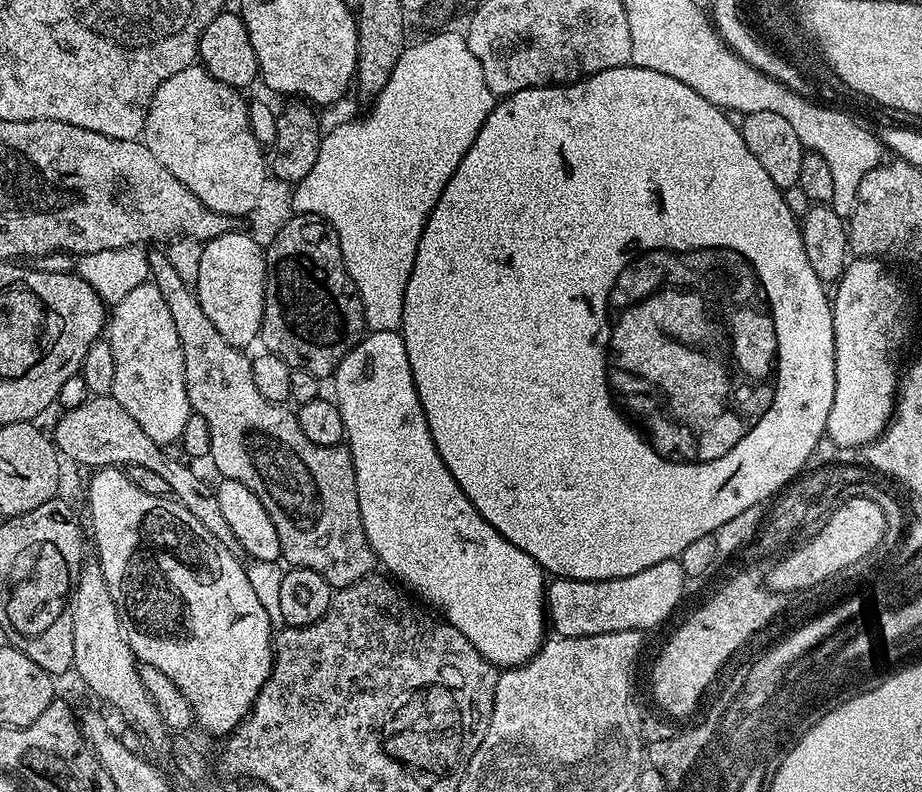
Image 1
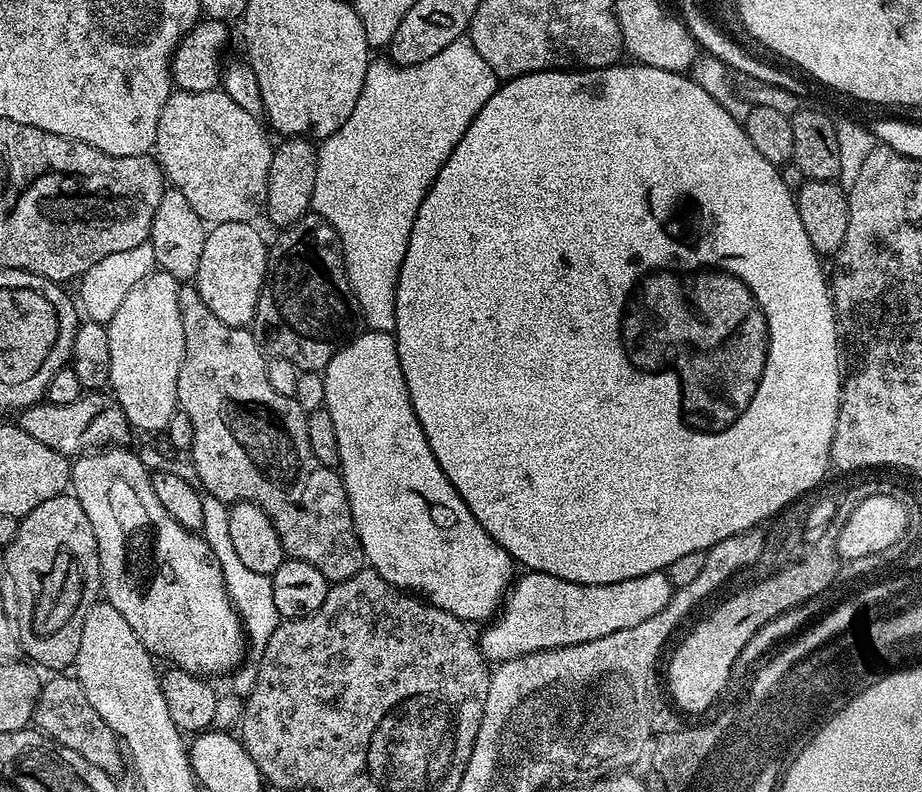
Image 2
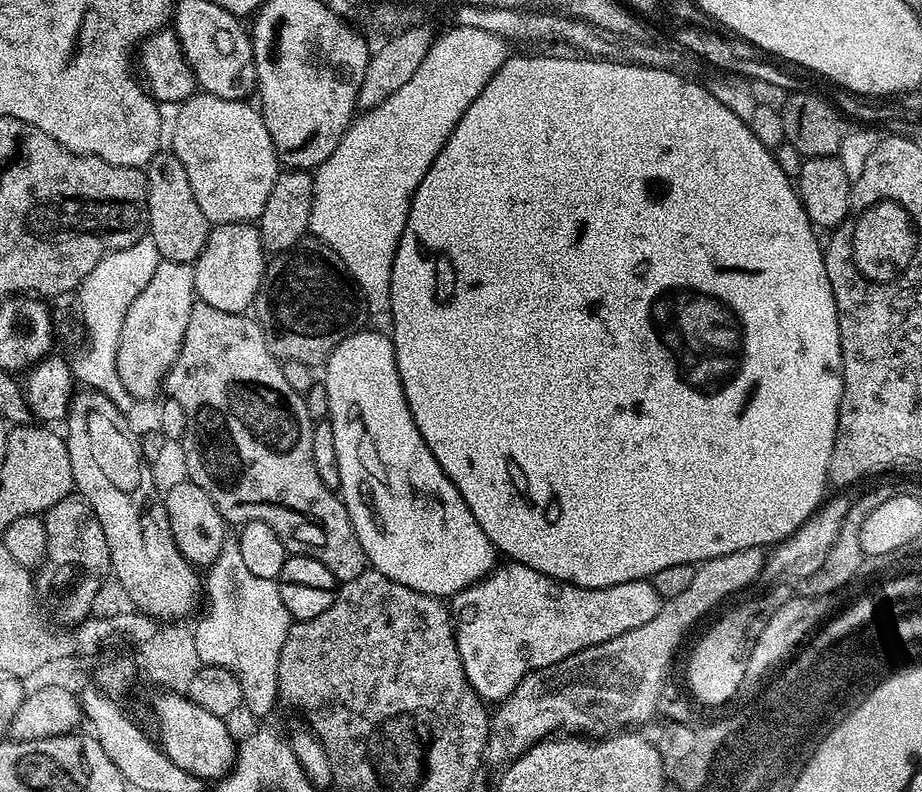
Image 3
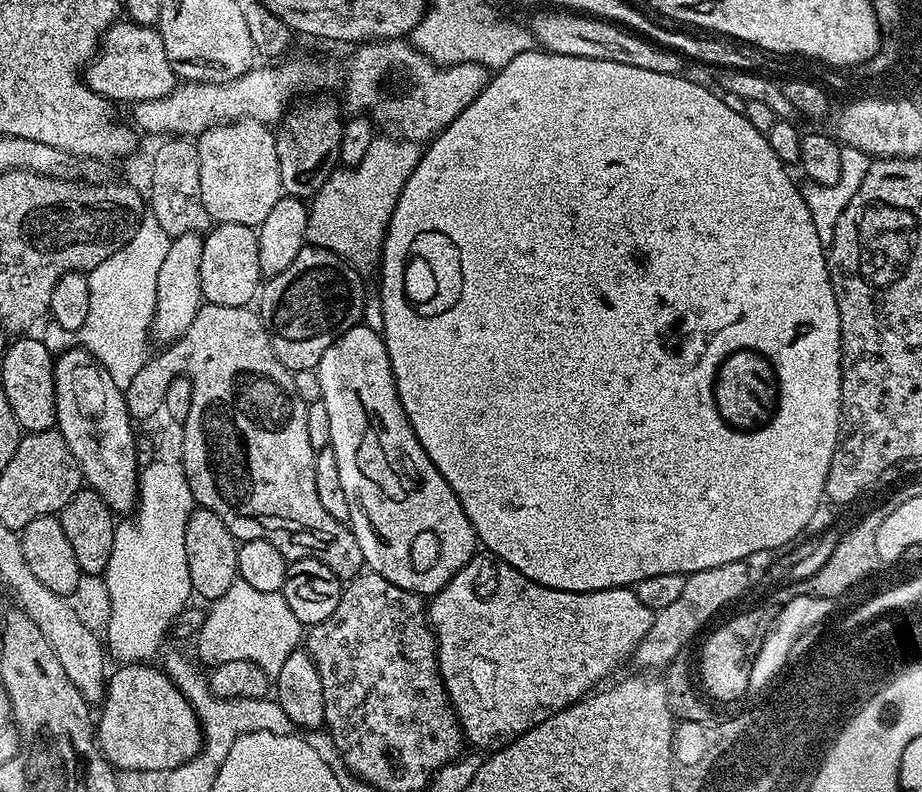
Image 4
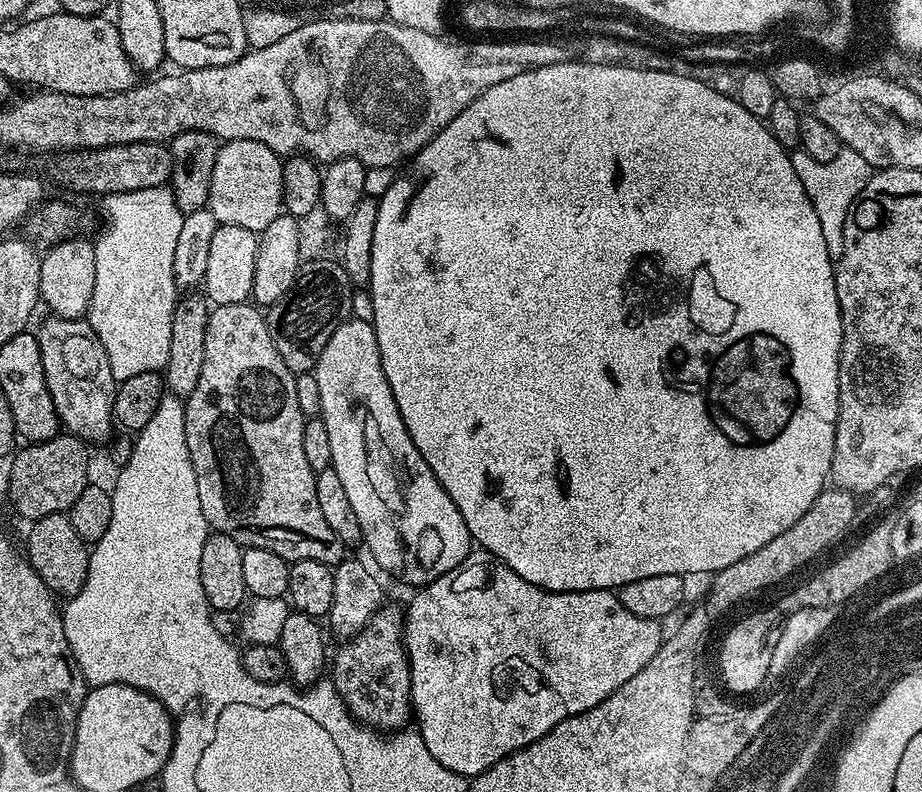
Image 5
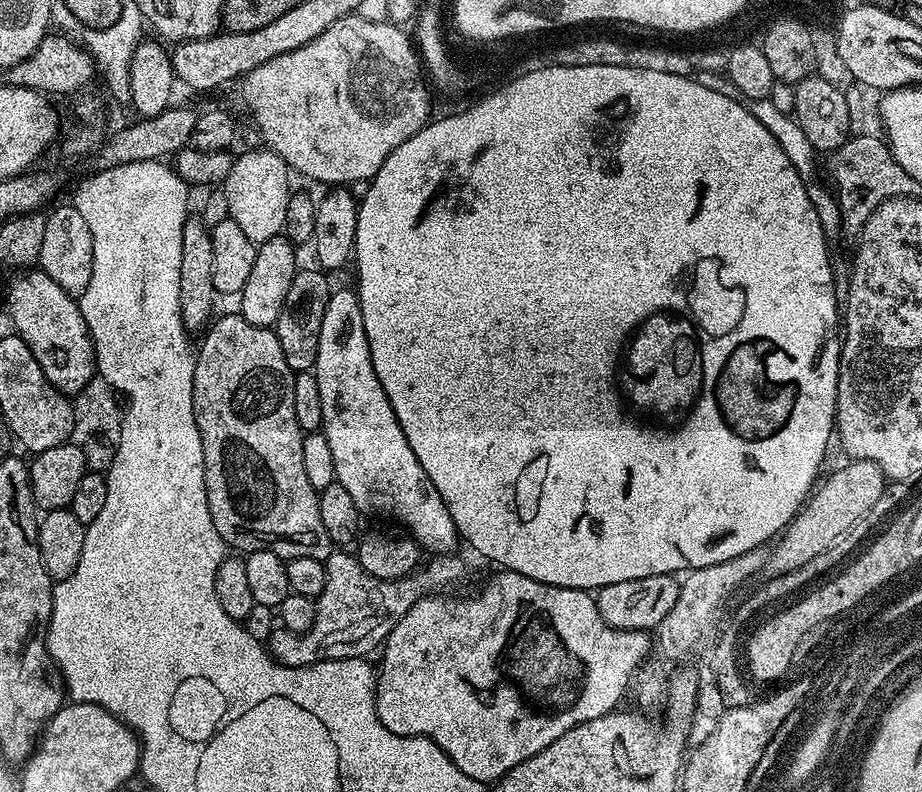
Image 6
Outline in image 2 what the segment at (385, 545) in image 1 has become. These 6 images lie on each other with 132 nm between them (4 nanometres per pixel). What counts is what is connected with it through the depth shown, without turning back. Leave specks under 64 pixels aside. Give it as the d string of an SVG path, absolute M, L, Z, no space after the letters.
M361 331L354 339L349 340L344 347L336 351L334 358L330 358L328 367L323 369L322 375L326 382L324 407L328 409L330 418L334 418L334 431L338 433L339 471L342 473L344 488L348 492L350 510L352 511L360 545L364 551L365 561L386 582L390 582L396 588L409 594L426 598L427 603L454 614L462 621L491 621L501 611L502 605L510 591L510 585L514 580L514 571L512 572L514 561L512 557L506 554L506 550L502 550L502 546L498 546L498 542L494 542L494 538L490 538L490 534L486 534L486 530L482 530L478 518L474 518L474 514L470 514L466 502L460 497L458 490L454 490L454 486L450 482L450 478L446 478L442 466L438 466L438 458L434 458L434 450L430 450L430 442L426 442L426 434L422 430L422 426L414 414L414 406L410 402L406 378L402 374L402 366L398 358L395 335L390 332Z

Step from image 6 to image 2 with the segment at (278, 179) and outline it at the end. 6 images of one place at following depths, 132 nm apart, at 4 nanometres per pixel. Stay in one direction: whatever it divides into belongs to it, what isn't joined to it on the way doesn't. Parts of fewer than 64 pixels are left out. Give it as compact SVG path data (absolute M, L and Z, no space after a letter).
M223 90L214 92L181 92L173 91L162 110L162 118L158 118L158 134L156 135L155 159L159 160L167 183L182 194L186 194L186 202L194 206L194 214L202 218L205 225L222 222L248 222L251 216L261 215L268 202L268 171L272 161L274 144L268 141L269 133L265 125L259 124L257 117L251 112L242 110L234 98L230 98Z

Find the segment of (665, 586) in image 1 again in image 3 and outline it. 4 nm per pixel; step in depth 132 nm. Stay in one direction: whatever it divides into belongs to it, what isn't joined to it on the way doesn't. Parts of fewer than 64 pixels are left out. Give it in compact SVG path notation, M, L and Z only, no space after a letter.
M502 564L493 567L478 583L463 588L450 600L452 629L456 632L462 670L472 689L485 702L504 700L518 682L522 682L522 678L531 672L554 666L562 662L562 658L570 658L570 654L578 654L590 646L610 642L610 638L618 638L618 634L626 634L626 630L634 630L634 626L643 626L645 622L650 622L650 618L654 618L654 614L658 614L662 603L651 579L631 580L605 588L583 588L564 580L555 580L538 570L530 570L530 566L525 564Z

